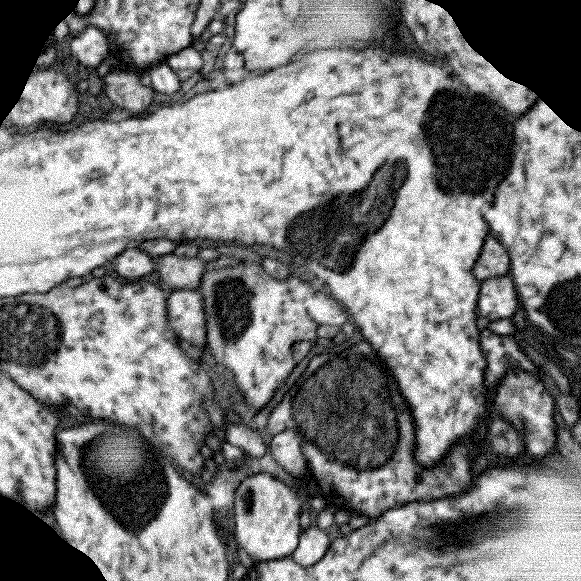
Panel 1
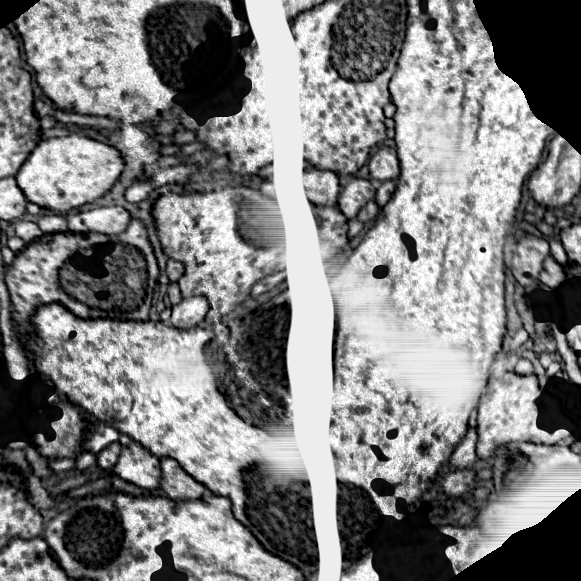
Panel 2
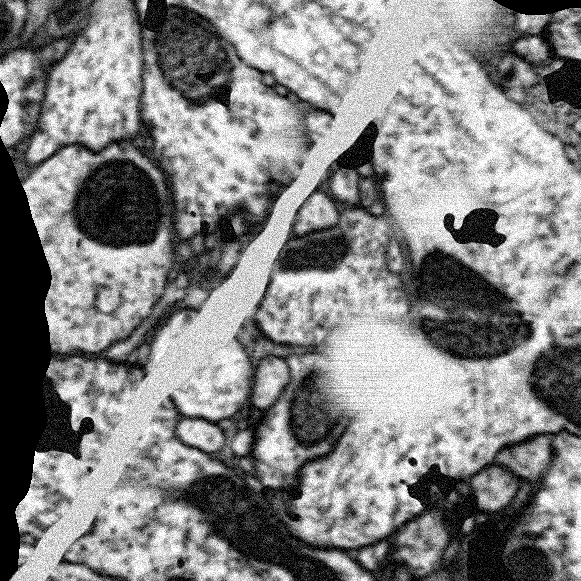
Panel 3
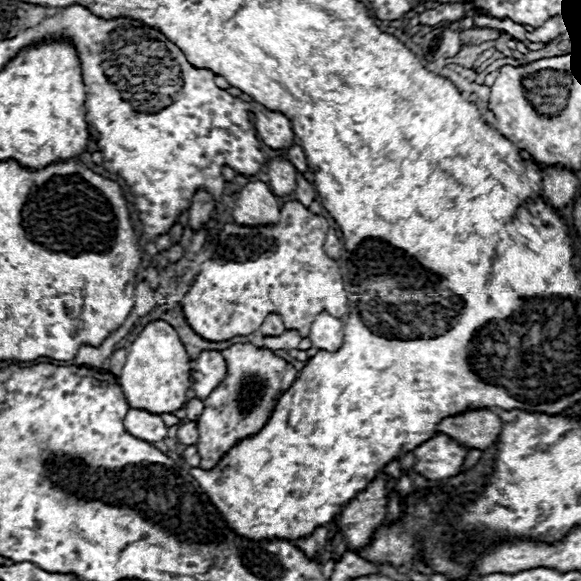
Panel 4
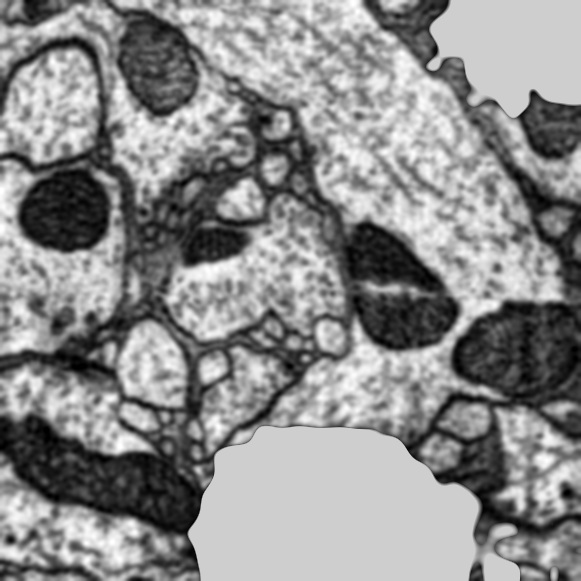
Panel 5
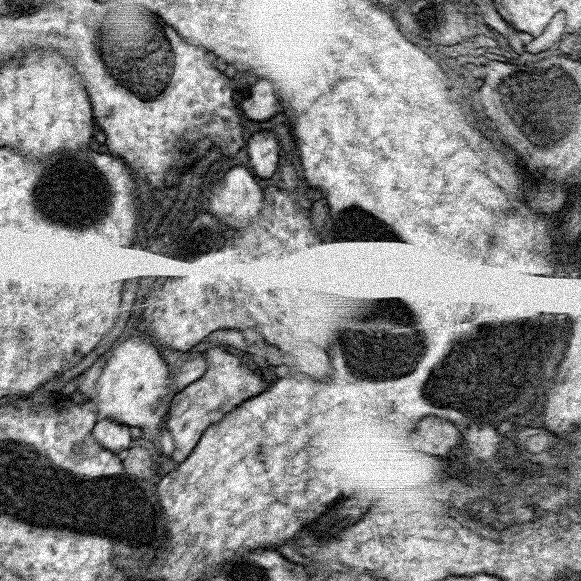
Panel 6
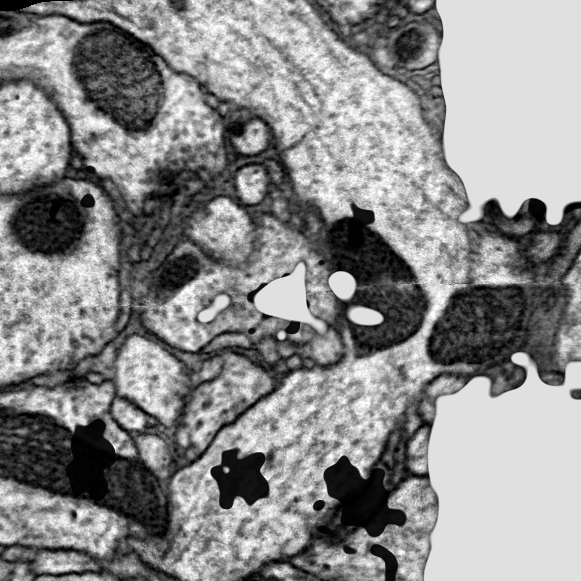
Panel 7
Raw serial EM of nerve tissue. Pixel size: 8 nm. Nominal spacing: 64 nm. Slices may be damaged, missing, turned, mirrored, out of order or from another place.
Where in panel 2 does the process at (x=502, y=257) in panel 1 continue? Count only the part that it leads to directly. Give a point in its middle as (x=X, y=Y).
(x=176, y=484)

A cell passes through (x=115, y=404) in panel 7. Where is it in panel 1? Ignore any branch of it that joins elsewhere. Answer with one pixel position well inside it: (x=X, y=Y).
(x=312, y=546)

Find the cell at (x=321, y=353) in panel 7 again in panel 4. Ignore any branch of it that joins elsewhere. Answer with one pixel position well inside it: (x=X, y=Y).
(x=327, y=334)

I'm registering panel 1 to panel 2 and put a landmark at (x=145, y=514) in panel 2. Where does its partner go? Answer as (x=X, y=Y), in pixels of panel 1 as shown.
(x=537, y=275)

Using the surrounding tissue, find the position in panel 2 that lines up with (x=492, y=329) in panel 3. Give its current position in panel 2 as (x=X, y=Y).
(x=245, y=394)

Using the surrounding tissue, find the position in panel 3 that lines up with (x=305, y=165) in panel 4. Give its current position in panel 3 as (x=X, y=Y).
(x=370, y=172)

